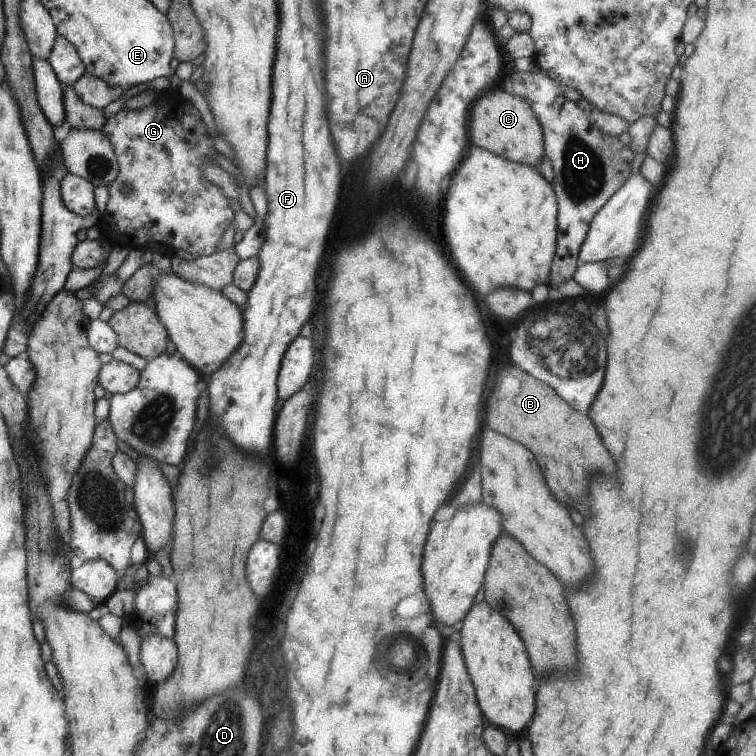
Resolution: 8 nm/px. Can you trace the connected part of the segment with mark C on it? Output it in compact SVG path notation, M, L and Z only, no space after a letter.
M497 85L483 92L474 102L469 108L467 122L470 144L517 164L537 166L544 156L543 135L528 102L515 94L506 93Z

